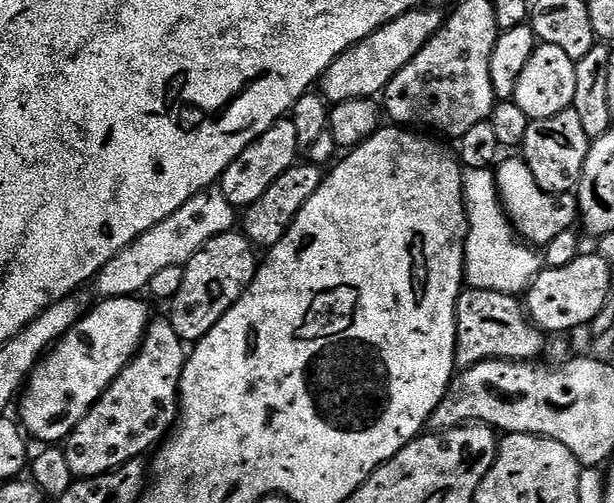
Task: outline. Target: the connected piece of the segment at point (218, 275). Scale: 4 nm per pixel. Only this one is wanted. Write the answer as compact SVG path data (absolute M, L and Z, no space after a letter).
M243 232L219 234L211 238L206 244L202 244L199 252L184 265L182 288L178 288L178 296L174 296L170 303L172 327L174 332L178 332L178 336L185 344L195 344L201 338L205 338L210 332L210 328L214 328L214 324L218 324L218 320L222 320L222 316L226 316L226 312L230 312L232 305L243 296L246 288L254 280L257 265L257 247L252 245L252 241Z

